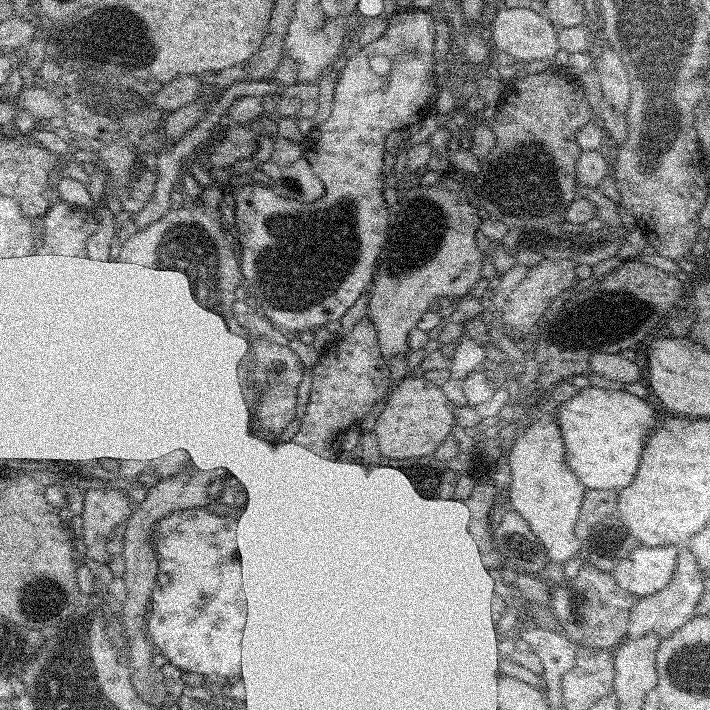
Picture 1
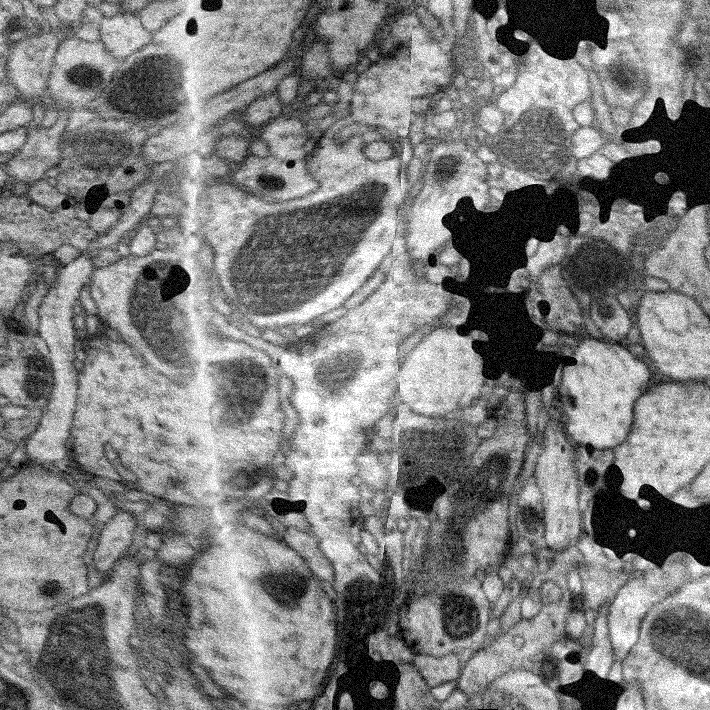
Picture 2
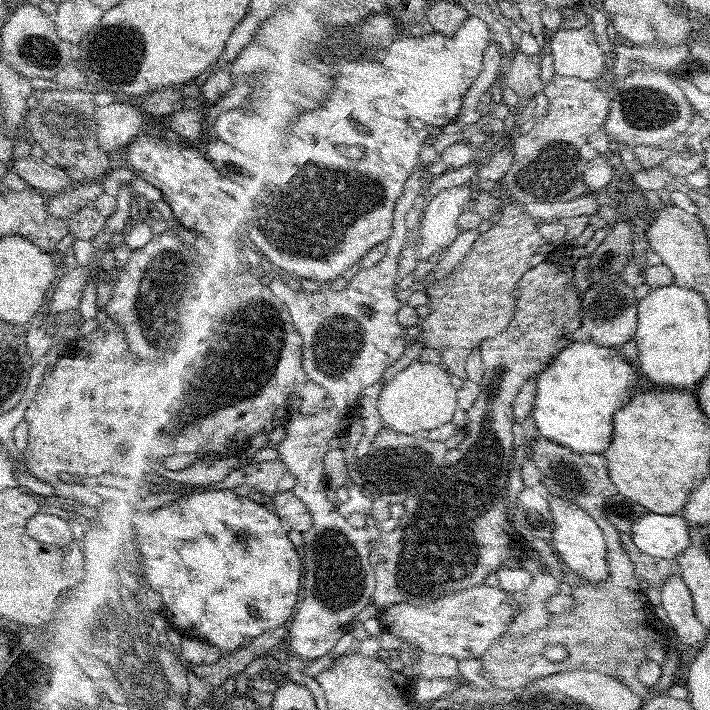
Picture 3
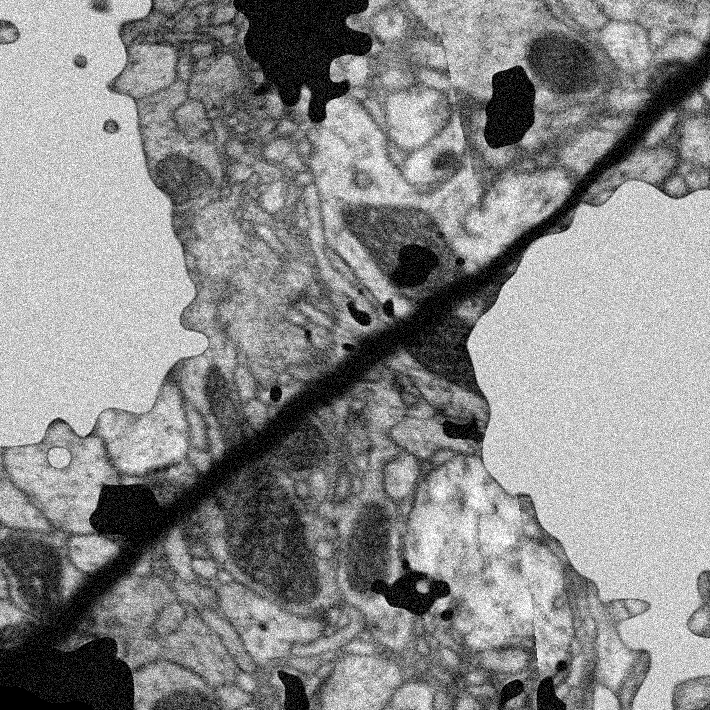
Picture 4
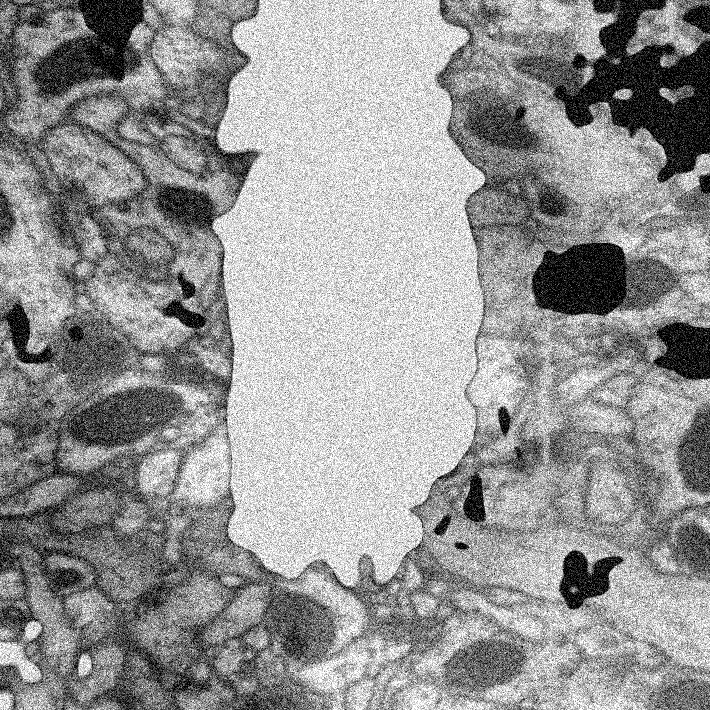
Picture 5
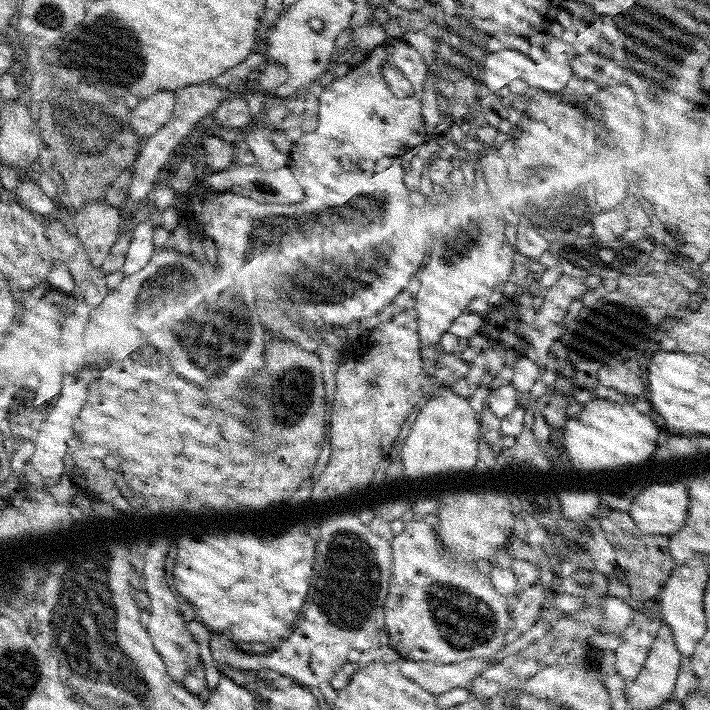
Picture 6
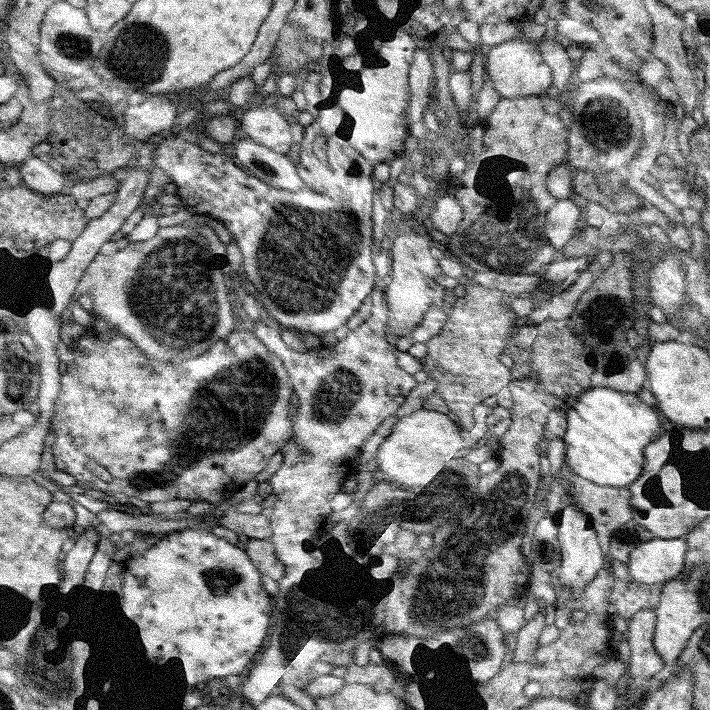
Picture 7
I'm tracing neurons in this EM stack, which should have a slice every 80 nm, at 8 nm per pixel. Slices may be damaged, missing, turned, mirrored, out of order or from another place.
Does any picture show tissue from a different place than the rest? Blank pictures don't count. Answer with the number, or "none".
5

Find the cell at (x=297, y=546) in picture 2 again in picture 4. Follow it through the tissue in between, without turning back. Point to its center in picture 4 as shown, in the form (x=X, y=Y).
(x=398, y=476)

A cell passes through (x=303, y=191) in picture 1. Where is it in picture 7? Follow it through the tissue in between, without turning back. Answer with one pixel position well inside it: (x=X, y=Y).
(x=276, y=170)

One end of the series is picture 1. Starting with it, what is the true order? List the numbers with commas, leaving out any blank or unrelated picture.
1, 6, 2, 7, 3, 4

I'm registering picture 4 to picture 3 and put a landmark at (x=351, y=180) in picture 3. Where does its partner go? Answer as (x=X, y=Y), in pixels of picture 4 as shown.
(x=367, y=210)

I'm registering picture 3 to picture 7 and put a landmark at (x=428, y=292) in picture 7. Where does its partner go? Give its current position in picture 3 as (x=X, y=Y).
(x=457, y=235)

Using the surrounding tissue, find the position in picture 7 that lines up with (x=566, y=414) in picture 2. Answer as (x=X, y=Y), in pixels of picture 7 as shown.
(x=578, y=457)

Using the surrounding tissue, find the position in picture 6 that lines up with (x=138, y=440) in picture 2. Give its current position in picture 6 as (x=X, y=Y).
(x=151, y=457)

